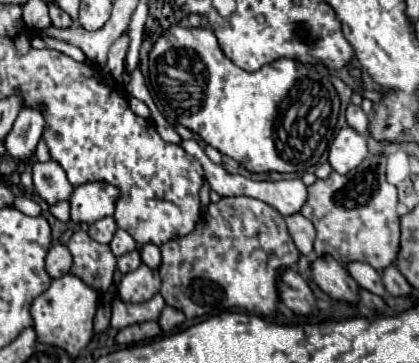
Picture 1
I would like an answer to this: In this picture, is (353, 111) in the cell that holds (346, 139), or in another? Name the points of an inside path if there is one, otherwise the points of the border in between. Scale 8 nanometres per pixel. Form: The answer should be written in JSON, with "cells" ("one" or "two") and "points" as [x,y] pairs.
{"cells":"two","points":[[347,125],[353,128],[353,130],[359,132],[359,134],[367,136]]}

